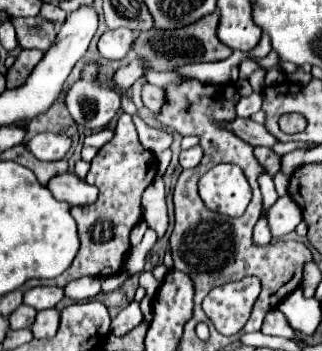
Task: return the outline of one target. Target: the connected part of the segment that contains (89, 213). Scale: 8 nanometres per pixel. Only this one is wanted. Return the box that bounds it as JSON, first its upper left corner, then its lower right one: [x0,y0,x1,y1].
[41,114,157,288]

